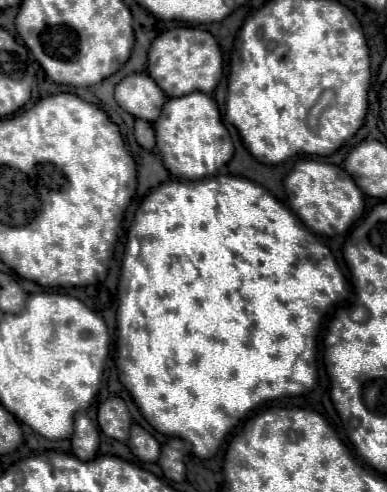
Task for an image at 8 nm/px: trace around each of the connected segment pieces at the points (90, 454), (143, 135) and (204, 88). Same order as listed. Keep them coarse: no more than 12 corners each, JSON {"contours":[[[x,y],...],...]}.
{"contours":[[[85,414],[74,419],[72,453],[93,460],[99,428]],[[135,120],[135,140],[141,148],[153,152],[153,126]],[[175,28],[149,48],[147,74],[171,98],[211,94],[221,52],[209,32]]]}

